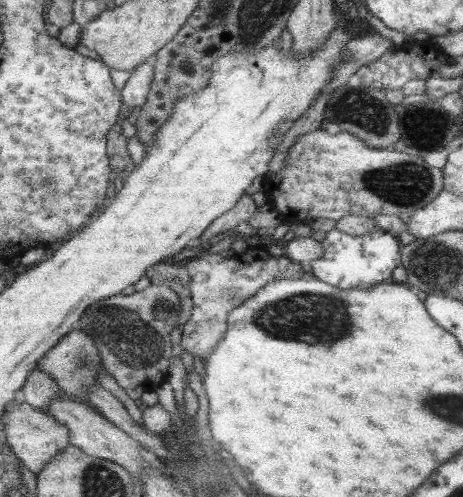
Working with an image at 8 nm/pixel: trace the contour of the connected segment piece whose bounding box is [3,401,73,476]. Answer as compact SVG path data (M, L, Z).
M15 401L10 404L5 418L6 436L13 446L15 453L21 458L29 470L37 476L48 466L48 463L62 454L70 445L73 444L71 430L56 417L46 414L27 401L20 403Z

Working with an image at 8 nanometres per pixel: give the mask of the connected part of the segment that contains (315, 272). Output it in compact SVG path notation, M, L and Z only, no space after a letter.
M334 227L326 232L326 237L321 243L322 256L307 265L306 276L328 282L342 290L394 282L393 271L401 266L400 244L398 237L378 227L376 231L362 237L348 235Z

